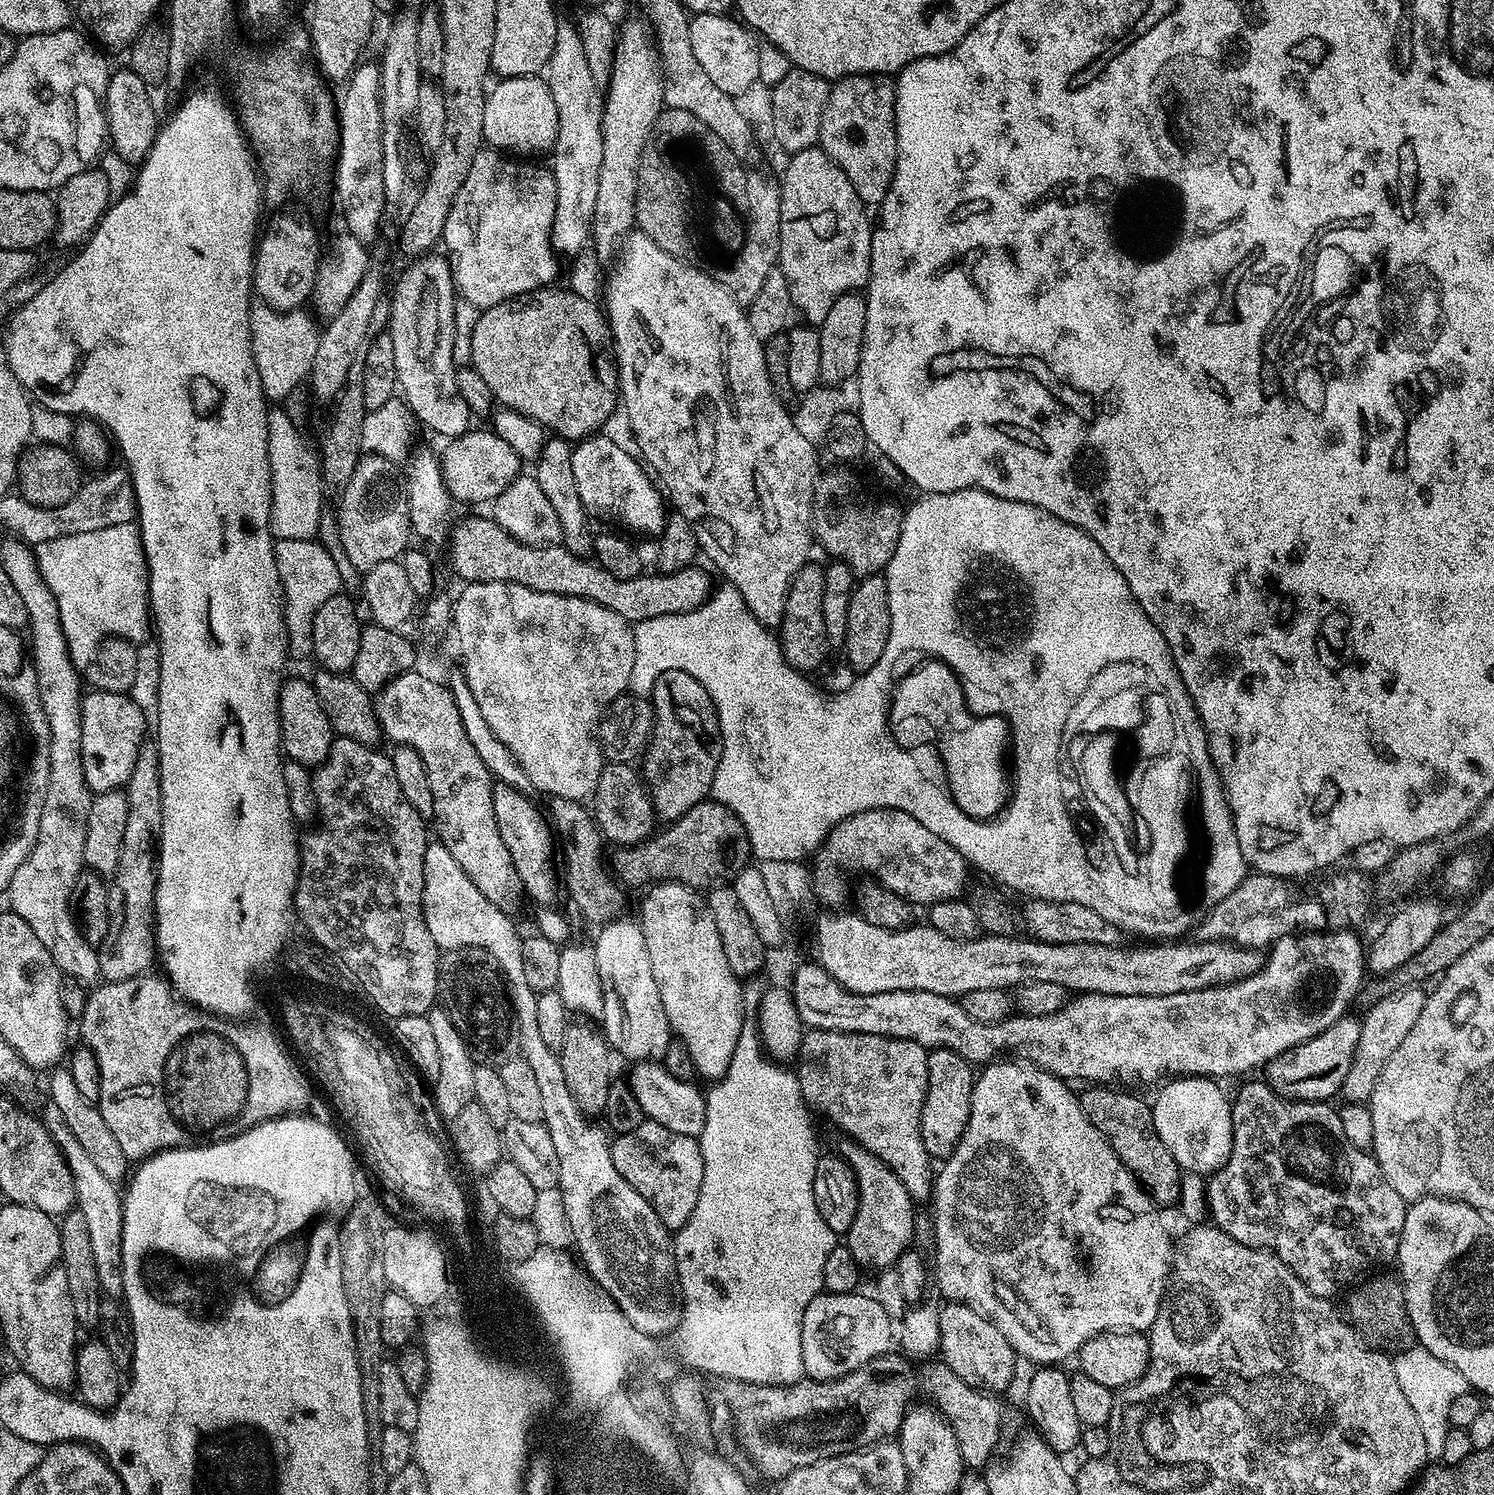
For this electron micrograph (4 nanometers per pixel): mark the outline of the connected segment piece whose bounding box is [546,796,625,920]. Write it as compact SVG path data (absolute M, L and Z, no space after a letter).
M551 797L547 801L547 815L550 817L551 827L557 837L568 835L564 844L564 868L562 864L562 884L568 887L568 896L576 903L576 908L592 920L595 916L612 918L624 904L625 889L607 871L600 872L600 864L596 859L600 856L602 837L591 811L581 801L570 798Z

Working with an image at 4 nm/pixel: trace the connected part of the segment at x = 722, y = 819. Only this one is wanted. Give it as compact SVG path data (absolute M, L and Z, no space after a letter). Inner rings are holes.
M705 798L671 821L664 833L653 834L629 848L617 847L610 872L629 889L657 882L684 884L697 890L727 881L750 864L750 849L742 822L724 804Z

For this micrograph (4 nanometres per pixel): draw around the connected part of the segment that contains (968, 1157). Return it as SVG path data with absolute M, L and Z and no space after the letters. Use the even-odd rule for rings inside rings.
M1000 1058L995 1062L988 1062L979 1069L978 1075L975 1077L972 1085L972 1101L970 1102L970 1114L968 1115L968 1125L964 1127L960 1141L956 1143L956 1149L952 1151L952 1155L943 1161L944 1169L937 1171L934 1176L934 1201L936 1200L936 1220L934 1216L934 1236L936 1232L936 1268L934 1264L934 1288L937 1288L945 1297L945 1301L953 1304L965 1304L974 1309L978 1314L982 1314L994 1326L998 1326L998 1330L1002 1330L1002 1334L1006 1338L1006 1342L1010 1342L1010 1346L1016 1352L1017 1357L1021 1361L1033 1360L1036 1366L1056 1366L1060 1360L1068 1360L1079 1353L1081 1345L1085 1344L1091 1336L1101 1334L1116 1334L1121 1330L1127 1330L1132 1334L1144 1334L1152 1327L1154 1318L1160 1309L1160 1301L1164 1299L1164 1289L1166 1281L1170 1276L1170 1269L1174 1263L1174 1244L1170 1239L1168 1241L1168 1232L1164 1229L1164 1224L1160 1221L1157 1205L1153 1204L1152 1197L1141 1188L1140 1184L1129 1174L1126 1166L1122 1166L1122 1162L1118 1158L1118 1154L1114 1154L1114 1150L1106 1142L1106 1138L1102 1138L1102 1134L1098 1134L1098 1130L1094 1130L1094 1126L1090 1122L1090 1118L1086 1118L1086 1114L1082 1114L1082 1106L1080 1105L1077 1093L1071 1092L1069 1085L1060 1077L1050 1074L1041 1068L1035 1068L1030 1063L1021 1062L1016 1058Z

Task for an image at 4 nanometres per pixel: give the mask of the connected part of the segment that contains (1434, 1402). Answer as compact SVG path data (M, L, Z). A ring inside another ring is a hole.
M1419 1346L1407 1348L1404 1352L1395 1353L1392 1361L1394 1378L1398 1378L1398 1386L1406 1402L1410 1402L1410 1410L1414 1410L1414 1418L1418 1418L1418 1427L1422 1429L1422 1442L1426 1442L1426 1454L1429 1461L1439 1461L1442 1445L1446 1442L1446 1434L1450 1427L1448 1414L1450 1405L1458 1394L1470 1391L1466 1378L1454 1370L1442 1358L1430 1354L1430 1350Z

